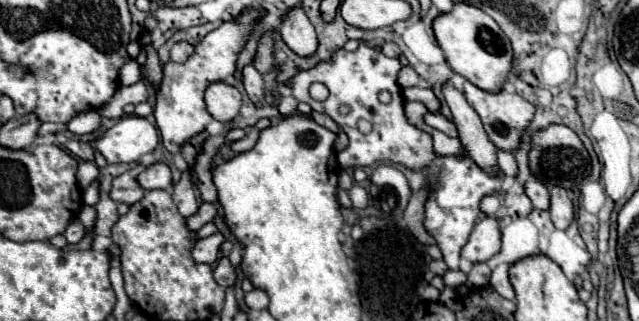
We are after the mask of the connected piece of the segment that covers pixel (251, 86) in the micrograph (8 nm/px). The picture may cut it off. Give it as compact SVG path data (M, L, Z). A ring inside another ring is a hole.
M246 65L244 71L242 71L242 79L244 79L244 87L246 87L248 97L252 99L252 103L256 107L260 107L264 103L264 81L262 81L262 75L252 65Z

